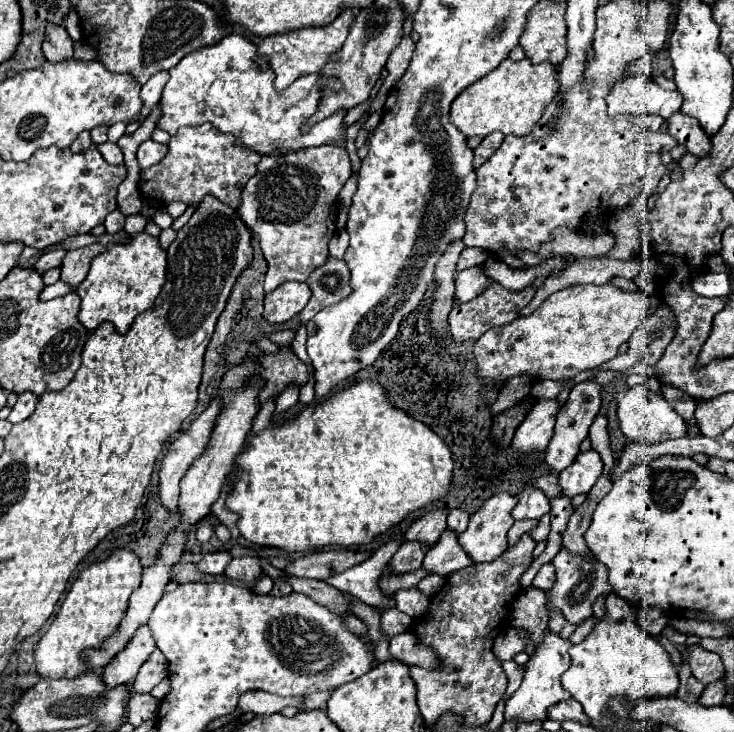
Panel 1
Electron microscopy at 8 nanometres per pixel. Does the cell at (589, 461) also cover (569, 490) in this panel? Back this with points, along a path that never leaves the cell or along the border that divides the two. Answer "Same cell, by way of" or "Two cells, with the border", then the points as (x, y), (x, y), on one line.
Same cell, by way of (582, 489)

